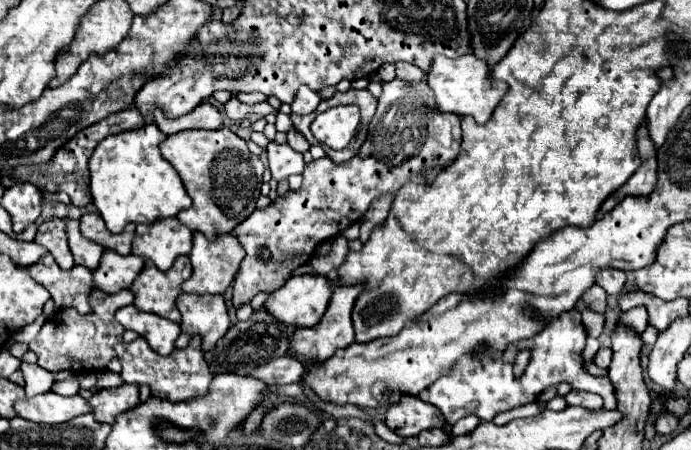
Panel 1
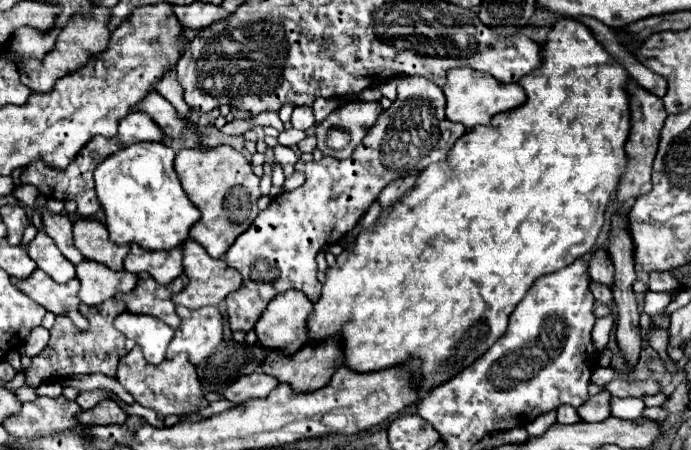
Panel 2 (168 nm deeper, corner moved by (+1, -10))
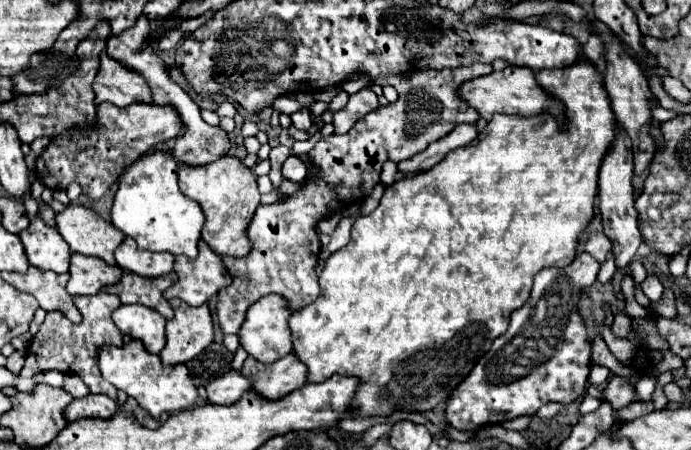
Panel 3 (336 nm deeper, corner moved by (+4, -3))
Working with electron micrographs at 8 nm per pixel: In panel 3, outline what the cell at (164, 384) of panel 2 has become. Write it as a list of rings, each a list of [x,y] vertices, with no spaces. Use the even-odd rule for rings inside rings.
[[[133,339],[123,347],[105,345],[99,353],[99,371],[115,389],[125,391],[133,397],[153,419],[159,419],[161,413],[175,413],[189,409],[197,401],[197,389],[191,383],[189,371],[185,365],[163,365],[159,355],[145,351],[141,341]]]

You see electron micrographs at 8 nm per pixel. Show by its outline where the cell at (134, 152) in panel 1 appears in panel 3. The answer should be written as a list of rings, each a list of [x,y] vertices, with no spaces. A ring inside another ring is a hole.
[[[159,151],[145,155],[127,167],[127,173],[119,181],[119,191],[115,193],[111,221],[127,237],[133,237],[139,249],[167,251],[171,255],[187,255],[189,259],[197,257],[203,211],[197,201],[181,193],[177,185],[177,163],[169,153]]]

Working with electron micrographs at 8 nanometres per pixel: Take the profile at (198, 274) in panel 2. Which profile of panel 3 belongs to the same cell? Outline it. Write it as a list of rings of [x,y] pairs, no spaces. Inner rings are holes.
[[[205,241],[199,243],[197,259],[191,261],[185,255],[175,257],[175,273],[179,275],[179,281],[171,285],[163,293],[163,297],[165,299],[179,297],[193,307],[207,303],[219,289],[231,283],[231,277],[225,271],[221,257],[213,253],[209,245],[205,245]]]

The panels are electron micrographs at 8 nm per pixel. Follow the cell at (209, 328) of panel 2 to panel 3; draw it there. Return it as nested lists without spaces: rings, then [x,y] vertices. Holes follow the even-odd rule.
[[[181,299],[169,303],[175,317],[167,321],[167,345],[159,357],[165,365],[187,363],[213,341],[213,319],[207,305],[191,307]]]

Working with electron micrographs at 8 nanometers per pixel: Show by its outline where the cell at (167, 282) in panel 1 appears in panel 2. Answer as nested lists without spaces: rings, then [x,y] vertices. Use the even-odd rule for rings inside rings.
[[[138,274],[138,286],[132,292],[122,294],[120,298],[126,302],[128,312],[150,314],[176,330],[180,326],[180,318],[174,312],[172,294],[182,290],[184,284],[186,284],[186,276],[180,276],[174,282],[162,286],[162,284],[156,284],[156,280],[152,280],[152,276]]]

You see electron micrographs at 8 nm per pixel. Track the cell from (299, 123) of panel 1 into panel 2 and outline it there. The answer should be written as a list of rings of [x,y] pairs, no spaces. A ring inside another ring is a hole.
[[[350,100],[342,106],[338,106],[334,112],[328,114],[326,120],[322,120],[316,126],[315,136],[317,148],[320,148],[324,157],[332,157],[343,160],[350,157],[362,140],[362,136],[376,124],[378,114],[382,112],[378,102],[362,102],[362,100]],[[331,127],[346,128],[351,140],[346,148],[333,151],[326,144],[326,136]]]

